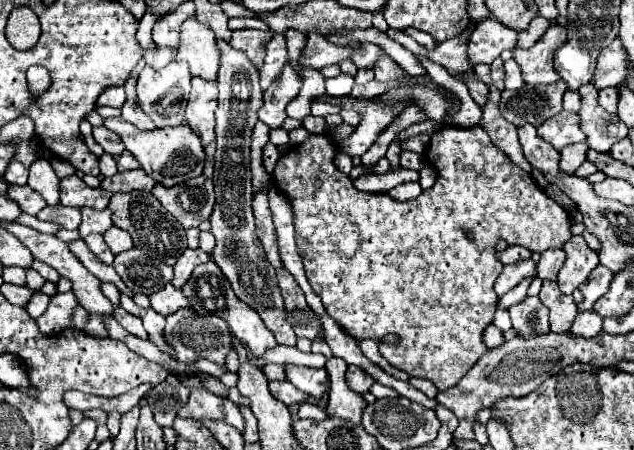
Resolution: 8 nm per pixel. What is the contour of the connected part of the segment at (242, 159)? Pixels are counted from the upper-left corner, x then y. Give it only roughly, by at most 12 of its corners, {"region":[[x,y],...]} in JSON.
{"region":[[220,41],[212,259],[295,347],[252,215],[258,71]]}

